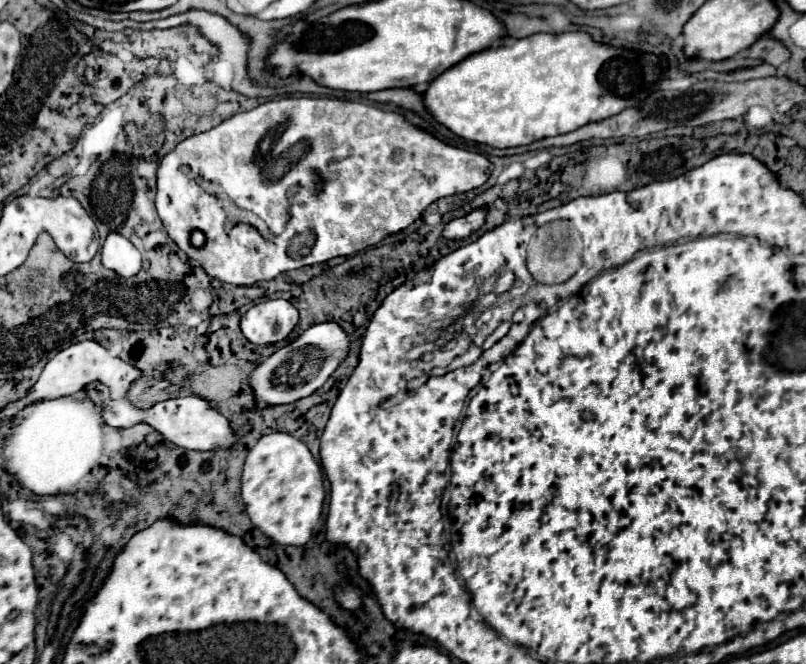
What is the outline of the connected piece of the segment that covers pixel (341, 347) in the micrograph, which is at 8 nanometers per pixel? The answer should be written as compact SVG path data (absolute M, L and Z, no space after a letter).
M318 323L306 329L296 341L278 349L250 373L248 385L252 387L256 409L260 411L272 405L288 405L312 395L344 361L348 355L348 345L350 341L346 333L336 323Z

